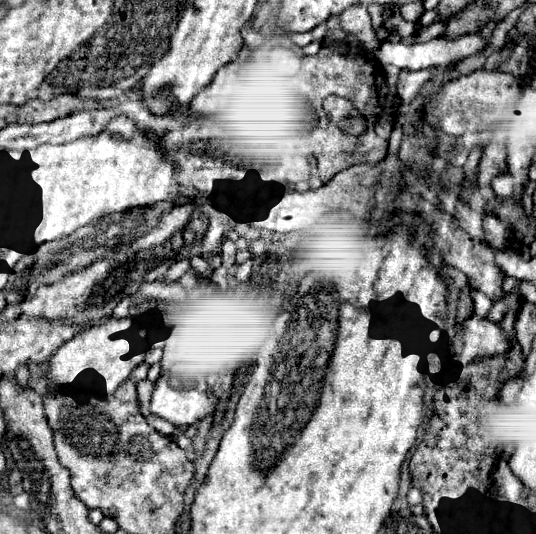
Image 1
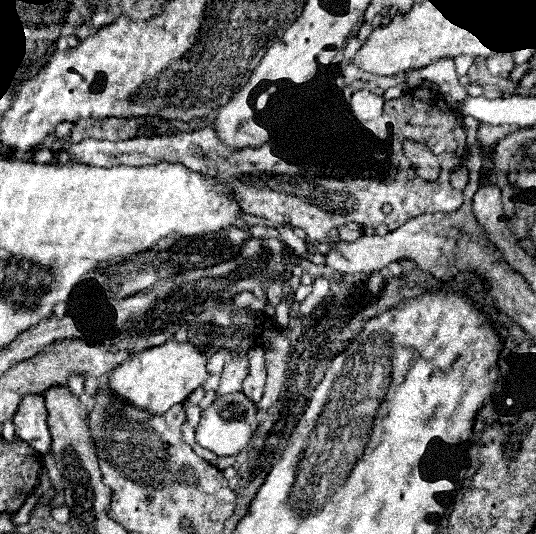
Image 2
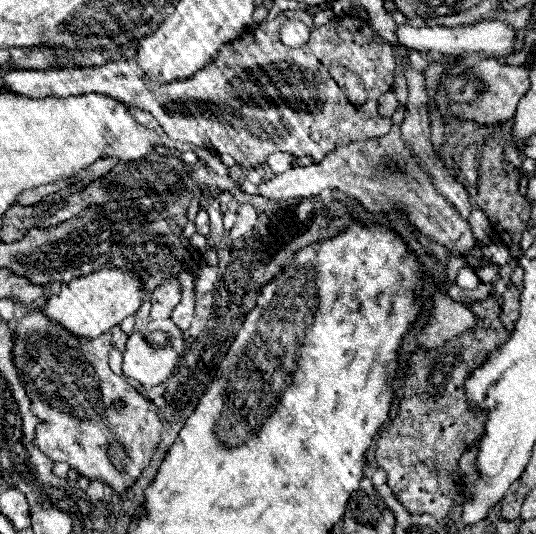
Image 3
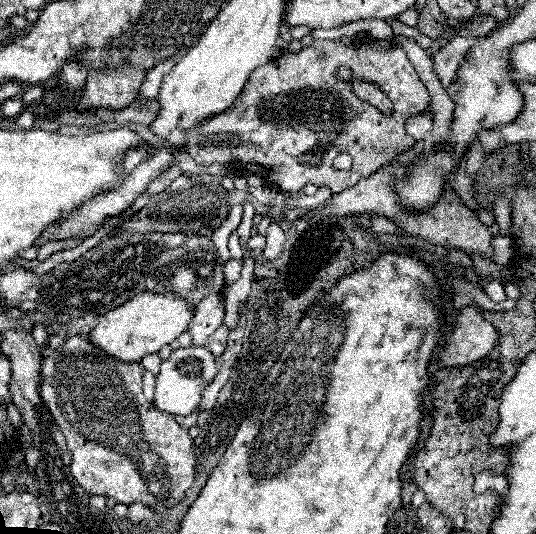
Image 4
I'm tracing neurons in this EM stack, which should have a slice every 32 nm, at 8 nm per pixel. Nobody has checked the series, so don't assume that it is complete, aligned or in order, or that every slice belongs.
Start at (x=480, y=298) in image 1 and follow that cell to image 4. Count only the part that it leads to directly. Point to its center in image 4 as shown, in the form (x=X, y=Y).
(x=494, y=290)

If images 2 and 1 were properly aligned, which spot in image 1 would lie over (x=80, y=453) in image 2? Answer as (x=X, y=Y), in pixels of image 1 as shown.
(x=33, y=436)

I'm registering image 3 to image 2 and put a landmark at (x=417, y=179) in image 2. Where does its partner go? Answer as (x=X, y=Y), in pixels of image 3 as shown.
(x=345, y=107)

